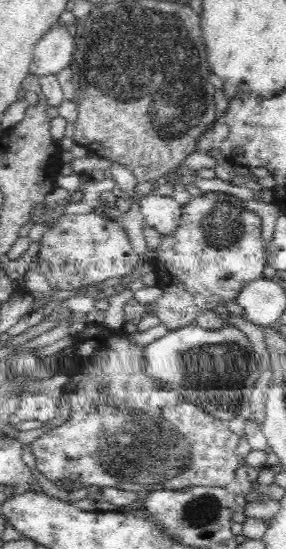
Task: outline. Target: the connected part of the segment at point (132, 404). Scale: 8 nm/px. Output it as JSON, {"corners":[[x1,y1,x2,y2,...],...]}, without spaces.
{"corners":[[89,323,88,326,74,339,72,345,75,347,74,356,77,358,73,362,73,374,74,376,68,376,67,382,63,386,63,395,67,396,67,402,71,409,71,415,69,419,63,422,60,426,53,428,46,432,44,435,36,438,31,444,31,450,34,454,36,461,35,467,47,478,51,480,55,486,61,488,61,480,67,482,67,480,73,480,77,482,79,486,105,486,113,487,121,490,127,490,131,492,141,492,141,490,179,490,181,488,195,487,195,486,209,486,209,487,225,487,229,482,236,480,236,470,240,465,249,468,261,468,264,464,267,455,264,451,253,450,246,454,244,457,240,457,236,453,237,446,242,438,246,438,246,434,238,435,229,429,227,421,219,420,214,416,205,413,203,409,197,407,197,405,185,402,181,399,177,393,167,391,162,383,159,383,155,378,147,376,147,361,145,361,145,347,141,344,132,343,130,335,136,331,131,326,125,326,120,329,108,329,103,324]]}

